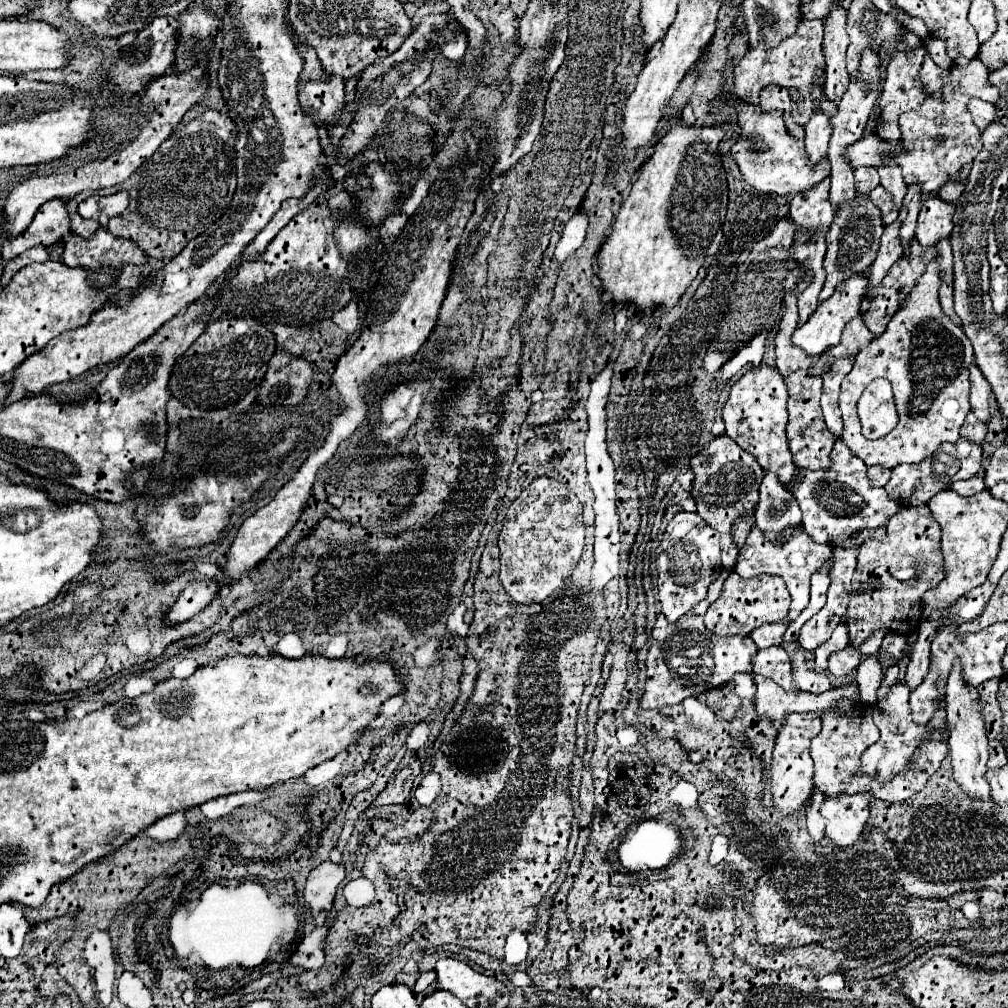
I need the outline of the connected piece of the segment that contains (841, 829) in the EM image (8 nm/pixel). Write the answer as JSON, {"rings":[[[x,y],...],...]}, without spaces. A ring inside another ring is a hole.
{"rings":[[[839,793],[839,797],[825,797],[819,809],[825,819],[825,837],[839,849],[855,845],[869,819],[871,801],[871,793]]]}

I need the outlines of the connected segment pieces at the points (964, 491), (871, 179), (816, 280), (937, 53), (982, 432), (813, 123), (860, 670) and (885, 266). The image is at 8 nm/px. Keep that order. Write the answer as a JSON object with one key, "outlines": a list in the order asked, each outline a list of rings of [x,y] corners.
{"outlines":[[[[975,475],[975,477],[967,479],[967,481],[955,481],[955,485],[951,485],[951,489],[955,489],[963,497],[969,497],[969,495],[975,495],[975,493],[983,491],[985,483],[983,483],[981,475]]],[[[857,167],[855,169],[855,189],[857,189],[857,193],[865,195],[865,193],[873,191],[877,185],[879,185],[877,169],[873,169],[873,167]]],[[[823,179],[819,185],[803,191],[801,195],[795,195],[791,199],[791,213],[789,213],[789,221],[795,225],[795,241],[793,241],[793,257],[797,261],[797,265],[801,267],[801,271],[807,275],[811,273],[809,285],[805,291],[797,293],[797,307],[799,307],[799,323],[805,323],[807,317],[817,309],[819,301],[819,293],[823,289],[825,283],[825,269],[823,269],[823,257],[827,251],[827,231],[831,227],[835,219],[835,211],[829,205],[829,179]]],[[[931,37],[931,39],[925,41],[925,45],[927,45],[929,55],[931,55],[931,59],[935,61],[935,65],[939,65],[939,67],[943,67],[943,69],[953,65],[953,61],[949,59],[949,55],[947,55],[947,51],[945,51],[945,41],[941,41],[941,39],[937,39],[937,37]]],[[[973,413],[967,415],[963,427],[961,427],[961,437],[977,443],[977,445],[983,445],[985,443],[985,435],[987,435],[987,425],[977,421],[977,417]]],[[[821,89],[813,91],[813,99],[815,99],[815,113],[811,117],[811,121],[805,125],[805,149],[807,155],[811,159],[813,165],[821,163],[827,157],[827,145],[829,145],[829,137],[831,137],[831,125],[829,125],[829,117],[823,115],[817,109],[817,103],[821,99]]],[[[871,655],[867,657],[859,667],[857,667],[857,677],[855,677],[857,685],[859,685],[859,697],[861,703],[865,705],[873,705],[877,701],[877,691],[879,685],[883,681],[883,669],[879,663],[879,655]]],[[[899,221],[891,223],[885,227],[883,231],[883,237],[881,237],[881,245],[879,245],[879,251],[877,251],[877,257],[867,273],[867,291],[875,285],[879,285],[879,281],[887,275],[887,271],[891,269],[891,265],[903,255],[901,251],[901,243],[899,243]]]]}

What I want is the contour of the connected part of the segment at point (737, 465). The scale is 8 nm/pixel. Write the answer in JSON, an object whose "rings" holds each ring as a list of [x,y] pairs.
{"rings":[[[719,435],[713,437],[695,457],[691,457],[691,469],[695,473],[693,487],[691,487],[691,497],[697,505],[697,513],[721,535],[721,549],[723,549],[723,567],[731,569],[735,565],[739,547],[735,547],[735,539],[731,539],[731,525],[743,515],[753,513],[757,501],[759,501],[759,485],[763,479],[763,469],[731,437]]]}

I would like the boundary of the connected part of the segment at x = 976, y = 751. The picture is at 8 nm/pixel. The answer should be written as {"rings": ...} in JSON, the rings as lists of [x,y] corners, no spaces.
{"rings":[[[955,661],[949,677],[947,677],[947,723],[949,723],[949,749],[951,749],[951,767],[953,767],[953,777],[961,785],[961,789],[967,793],[971,799],[989,799],[989,785],[985,779],[987,773],[987,759],[989,759],[989,749],[987,749],[987,733],[985,733],[985,721],[981,715],[981,705],[979,705],[979,693],[977,689],[971,689],[963,681],[963,669],[959,669],[959,661]]]}

